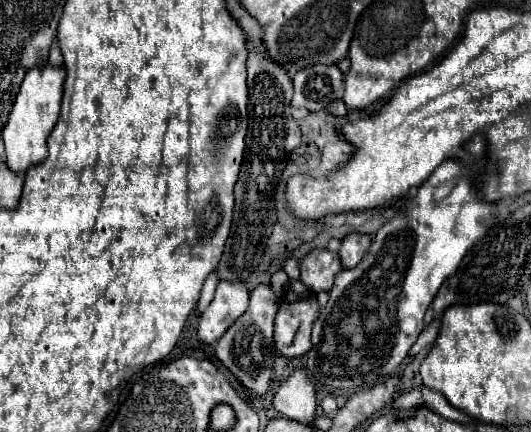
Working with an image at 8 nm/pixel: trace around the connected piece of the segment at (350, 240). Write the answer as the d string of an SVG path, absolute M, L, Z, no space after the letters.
M349 233L341 239L341 247L339 247L339 259L343 263L345 269L351 269L359 263L359 259L363 257L363 253L367 251L371 239L369 235L361 235L361 233Z

